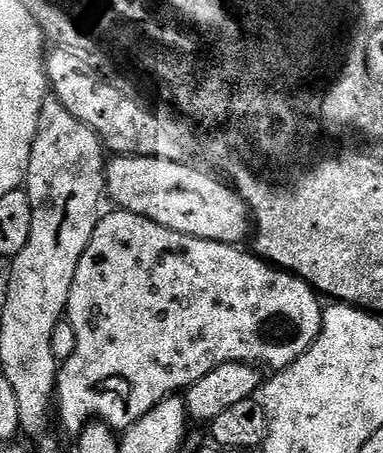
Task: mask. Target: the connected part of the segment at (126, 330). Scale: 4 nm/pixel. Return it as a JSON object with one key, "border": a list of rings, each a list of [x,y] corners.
{"border":[[[112,209],[109,215],[105,214],[94,229],[94,237],[90,237],[90,245],[86,245],[86,253],[82,253],[82,261],[78,261],[78,269],[74,273],[74,285],[70,285],[70,297],[66,322],[74,325],[74,337],[78,337],[78,349],[74,357],[63,360],[56,372],[56,394],[54,396],[54,411],[58,416],[58,423],[72,434],[79,436],[85,423],[99,420],[111,427],[117,433],[128,430],[134,421],[146,417],[154,405],[162,400],[169,399],[171,395],[187,392],[206,373],[218,369],[227,363],[247,363],[257,368],[272,367],[273,372],[281,371],[283,367],[289,367],[318,337],[320,326],[324,320],[321,300],[317,292],[312,290],[309,283],[303,283],[297,275],[288,271],[282,271],[273,267],[271,263],[264,262],[259,255],[240,251],[239,246],[231,243],[219,243],[218,241],[206,241],[193,235],[183,235],[174,229],[166,229],[146,217],[136,215],[132,211]]]}

